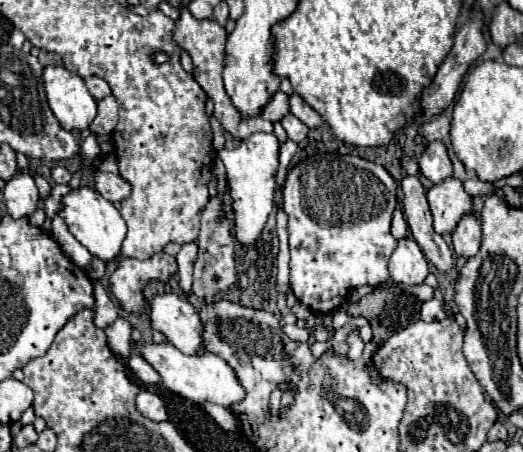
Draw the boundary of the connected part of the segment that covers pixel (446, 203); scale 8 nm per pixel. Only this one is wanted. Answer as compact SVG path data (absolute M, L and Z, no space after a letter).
M445 178L427 190L429 208L433 214L433 228L437 234L453 232L459 218L471 212L471 196L463 190L461 180Z

